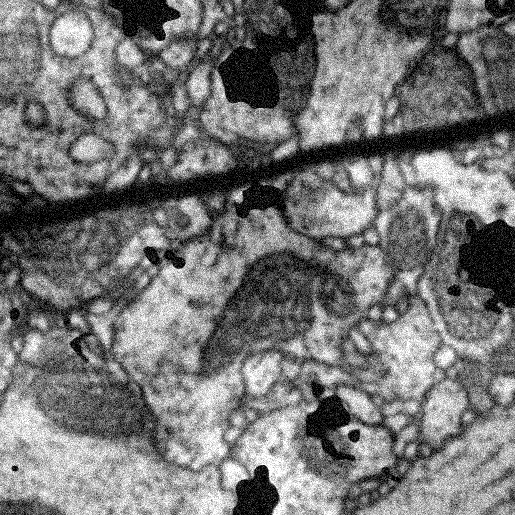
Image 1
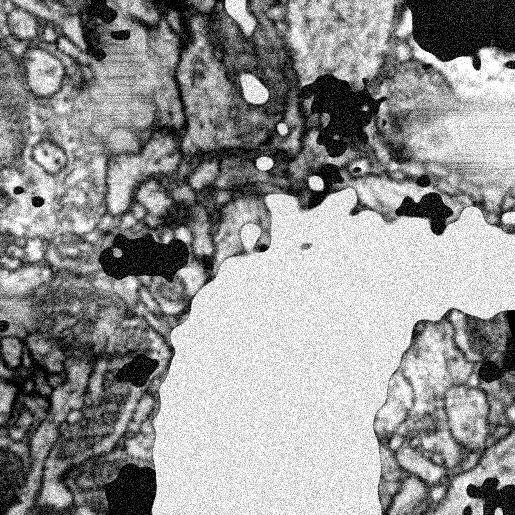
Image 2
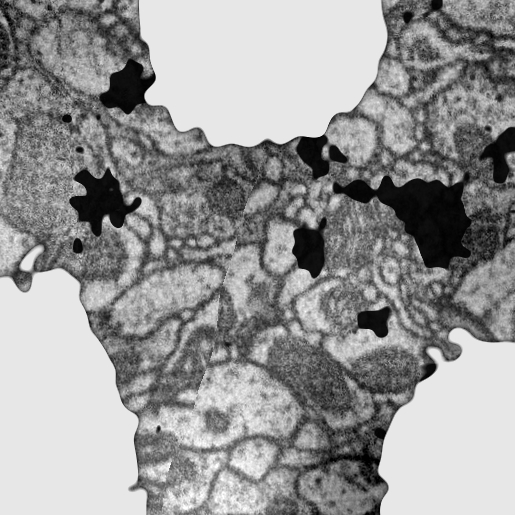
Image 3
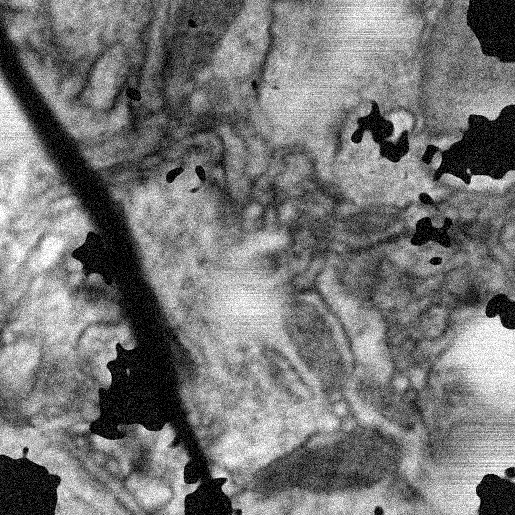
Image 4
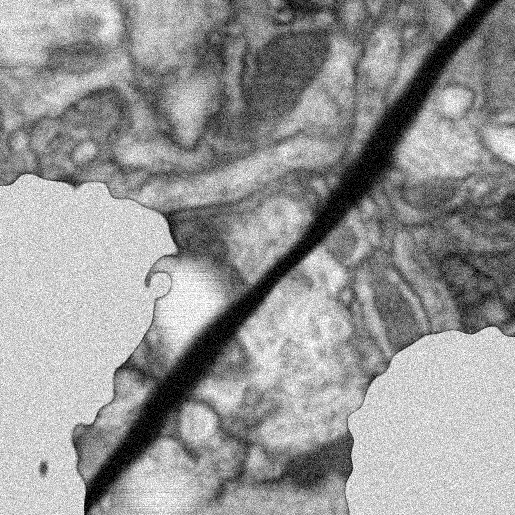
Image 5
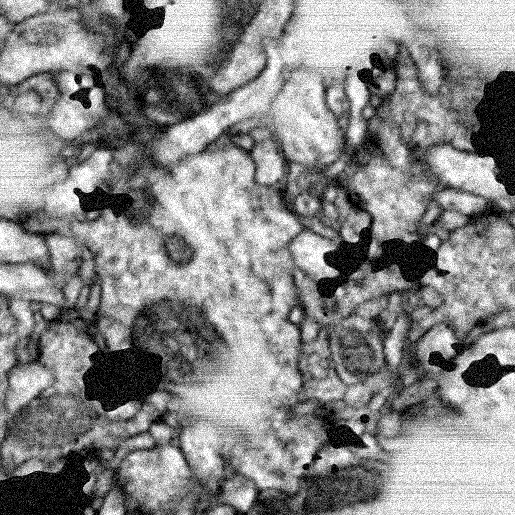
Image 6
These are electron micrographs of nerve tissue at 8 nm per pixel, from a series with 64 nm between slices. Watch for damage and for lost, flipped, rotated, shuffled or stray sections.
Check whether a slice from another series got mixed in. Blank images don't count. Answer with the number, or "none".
3

